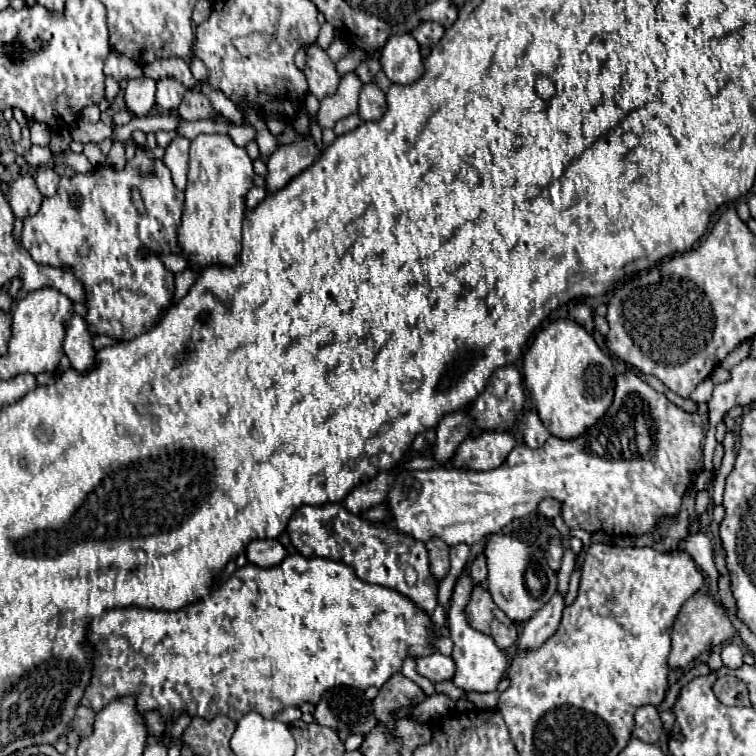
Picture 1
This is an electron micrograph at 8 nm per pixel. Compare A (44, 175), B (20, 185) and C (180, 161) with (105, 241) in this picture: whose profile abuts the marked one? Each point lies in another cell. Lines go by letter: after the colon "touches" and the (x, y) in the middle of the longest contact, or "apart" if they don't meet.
A: touches (56, 190)
B: touches (37, 211)
C: touches (171, 176)

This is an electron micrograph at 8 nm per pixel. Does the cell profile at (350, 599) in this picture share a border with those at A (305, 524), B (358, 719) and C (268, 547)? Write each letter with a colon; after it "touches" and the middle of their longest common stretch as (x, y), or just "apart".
A: touches (367, 581)
B: touches (339, 686)
C: touches (268, 567)

